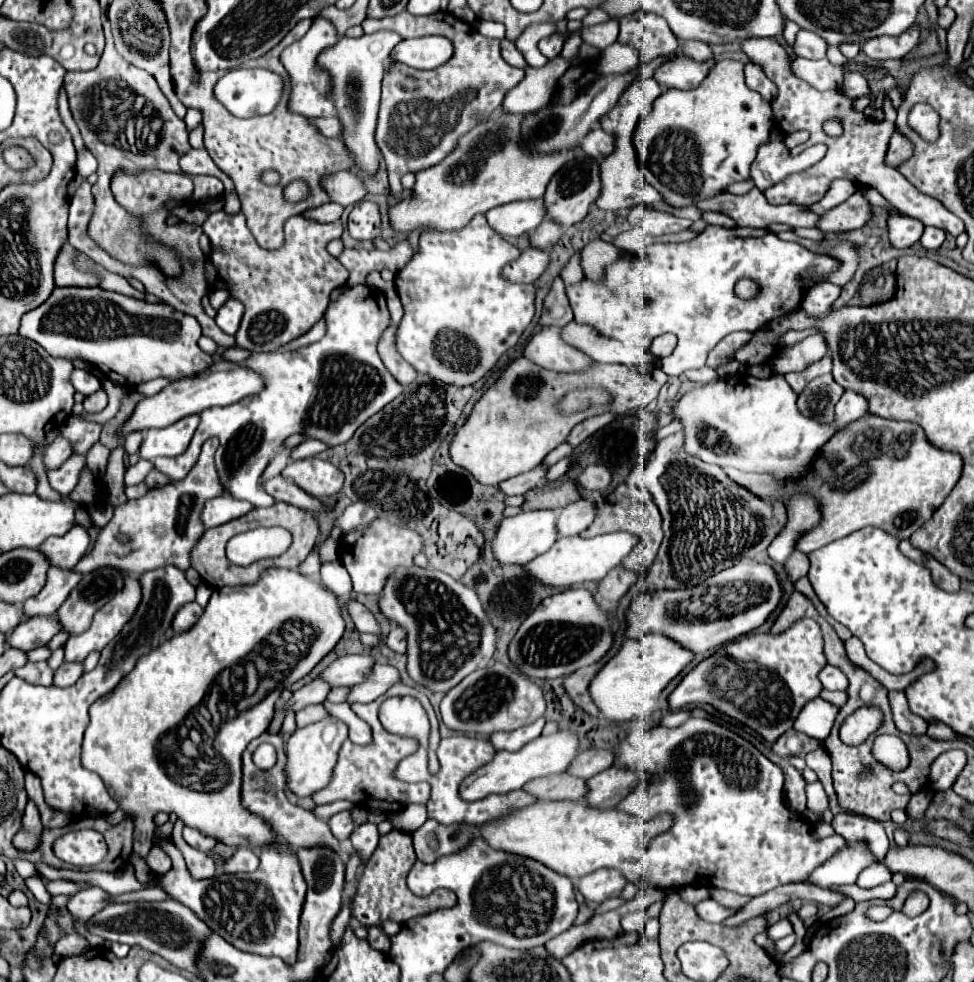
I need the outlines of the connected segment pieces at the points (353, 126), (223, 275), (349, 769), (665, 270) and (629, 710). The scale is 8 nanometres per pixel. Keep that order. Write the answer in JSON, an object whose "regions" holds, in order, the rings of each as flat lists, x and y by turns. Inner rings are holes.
{"regions":[[[379,31,373,35,363,37,341,37,335,45,323,49,317,57,319,69,327,71,331,77,331,91,327,97,335,103,337,119,341,121,341,141,353,161,353,171,357,175,375,177,381,163,379,147,375,145,375,125,377,125,377,111,379,111,379,97,381,97,381,79,385,73,385,63,389,61,391,49,401,41,397,33]],[[211,213,201,225,203,233,211,239,211,255,205,259,205,279,209,289,221,287,245,305,241,327,235,335,237,345,247,351,275,351,289,341,305,335,325,313,333,289,347,283,347,269,331,257,325,245,341,237,341,221,321,225,303,215,285,221,285,241,279,249,269,251,257,245,247,229,243,213,225,215]],[[395,683,387,693,383,693,383,697,377,697,375,701,367,703,367,705,361,705,361,703,353,703,351,709,357,713,357,717,361,717,365,723,369,723,371,731,373,731,373,739,369,745,355,745,349,739,343,743,341,751,339,751,339,763,337,763,337,777,333,777,331,785,325,787,323,791,315,793,313,795,313,801,315,805,325,805,325,803,333,803,333,801,339,801,339,799,347,799,351,801,353,805,357,807,363,807,363,809,377,809,377,811,383,811,387,815,391,813,397,813,399,809,411,805,411,803,427,803,429,797,431,797,431,785,429,783,403,783,403,781,395,781,393,777,393,767,397,765,391,757,391,741,393,741,393,735,387,733,383,729,383,725,379,723,377,719,377,709,379,705,391,697,391,695,413,695,417,699,423,699,423,707,429,711,429,719,431,719,431,739,429,739,429,771,433,775,439,773,439,759,437,759,437,747,439,747,439,723,437,723,437,717,435,717,435,711,429,703,429,699,415,687,409,687,405,683]],[[707,225,695,239,685,243,653,243,641,255,623,253,617,261,605,267,605,279,591,281,581,279,575,285,565,285,569,305,573,309,575,321,593,327,599,335,623,341,631,337,631,329,645,337,657,337,661,333,675,333,679,337,677,349,669,359,663,359,663,371,667,375,681,375,687,369,699,369,707,361,707,353,725,335,733,331,757,331,775,317,783,317,801,305,801,279,809,269,817,275,827,275,837,269,835,259,825,259,825,255,813,255,805,247,789,241,781,241,775,233,765,229,733,227,725,229,717,225],[741,277,751,277,759,281,761,293,757,299,739,301,733,293,735,281]],[[645,635,641,639,627,639,619,653,609,659,599,673,589,683,589,695,593,703,599,707,605,719,609,721,631,721,631,719,647,719,655,707,659,693,667,687,667,683,681,673,681,669,693,659,693,653,675,645,675,641,667,641,659,635]]]}

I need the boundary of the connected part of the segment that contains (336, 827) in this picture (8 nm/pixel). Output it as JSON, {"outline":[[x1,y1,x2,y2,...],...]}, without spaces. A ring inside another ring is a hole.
{"outline":[[343,811,343,813,333,815,333,817,329,819,329,829,331,829,331,833,333,833,339,841,347,839,347,837,351,835,351,831,355,829,355,823,353,823,349,811]]}

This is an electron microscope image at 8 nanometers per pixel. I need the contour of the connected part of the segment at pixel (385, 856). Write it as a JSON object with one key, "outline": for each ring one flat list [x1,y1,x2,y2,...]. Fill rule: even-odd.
{"outline":[[391,831,379,839,379,845,375,853,371,855,371,861,363,867,357,883,357,893,353,897,353,917,359,919,363,925,379,925,379,921,393,919,399,923,405,923,417,915,429,913,433,909,441,907,453,907,457,903,457,897,453,891,443,889,443,893,433,893,429,897,417,897,409,891,405,879,411,869,411,865,417,861,413,851,413,841,409,833,403,831]]}

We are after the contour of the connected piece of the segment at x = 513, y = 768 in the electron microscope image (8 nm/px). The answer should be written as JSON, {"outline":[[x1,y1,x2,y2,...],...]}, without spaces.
{"outline":[[557,731,549,737,541,735,535,741,531,741,527,747,513,751,513,753,511,751,497,751,491,763,475,769,471,773,471,777,463,779,463,785,459,787,459,797,463,801,477,801,477,799,483,799,493,793,503,795,503,793,521,789,531,779,553,775,553,773,563,773,577,753,579,753,577,737,571,731]]}

